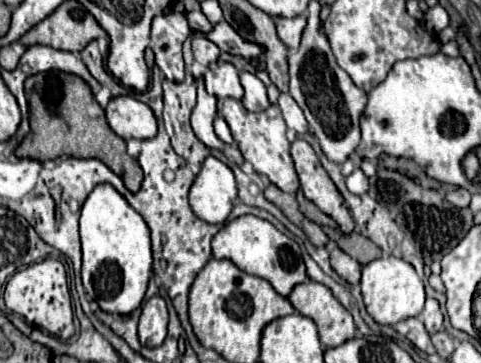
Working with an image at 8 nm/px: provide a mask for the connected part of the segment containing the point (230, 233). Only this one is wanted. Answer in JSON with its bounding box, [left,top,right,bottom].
[213,216,309,298]

